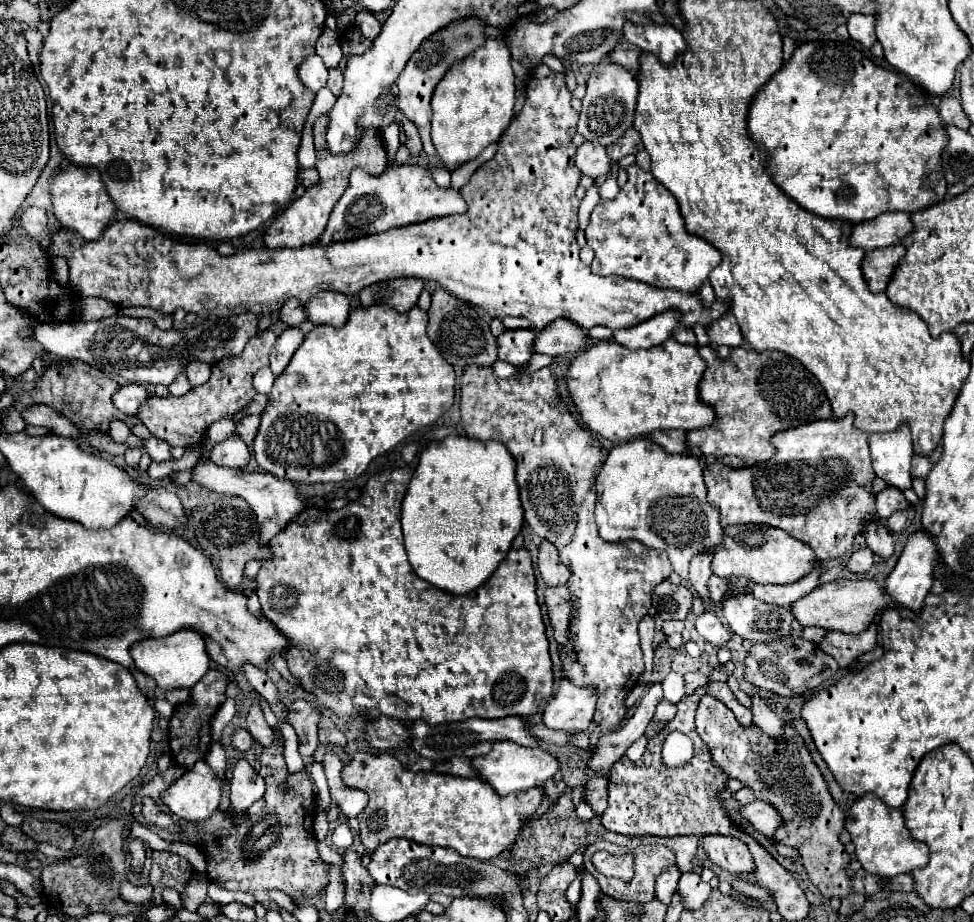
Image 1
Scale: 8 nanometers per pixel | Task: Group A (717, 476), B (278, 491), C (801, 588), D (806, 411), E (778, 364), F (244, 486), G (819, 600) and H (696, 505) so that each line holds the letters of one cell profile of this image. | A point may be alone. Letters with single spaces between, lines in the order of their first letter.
A
B F
C
D E
G
H

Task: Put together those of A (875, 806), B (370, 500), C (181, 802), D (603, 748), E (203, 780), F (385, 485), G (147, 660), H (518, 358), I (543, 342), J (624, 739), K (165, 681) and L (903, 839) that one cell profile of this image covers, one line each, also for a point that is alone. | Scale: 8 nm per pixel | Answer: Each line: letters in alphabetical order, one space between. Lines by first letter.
A L
B F
C E
D J
G K
H
I

